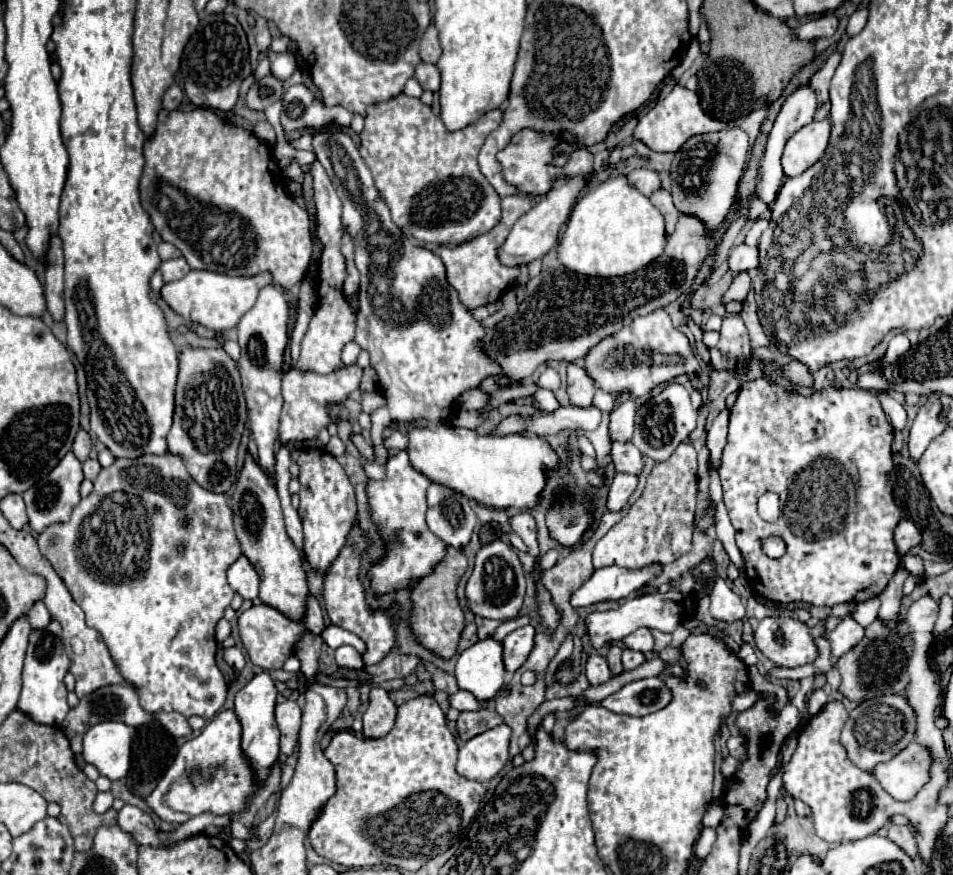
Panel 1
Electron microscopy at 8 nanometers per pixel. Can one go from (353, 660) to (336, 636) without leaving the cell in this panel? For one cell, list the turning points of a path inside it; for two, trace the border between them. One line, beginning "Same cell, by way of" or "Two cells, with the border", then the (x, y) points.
Two cells, with the border (333, 652), (338, 647), (342, 647), (342, 645), (351, 645), (358, 653), (362, 654)

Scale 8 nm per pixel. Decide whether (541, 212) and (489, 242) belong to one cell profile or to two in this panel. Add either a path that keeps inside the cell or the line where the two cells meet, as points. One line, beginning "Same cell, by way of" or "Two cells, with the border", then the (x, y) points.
Two cells, with the border (519, 268), (518, 266), (506, 267), (502, 265), (502, 262), (498, 259), (498, 247), (504, 243), (514, 223), (533, 207), (534, 201)

